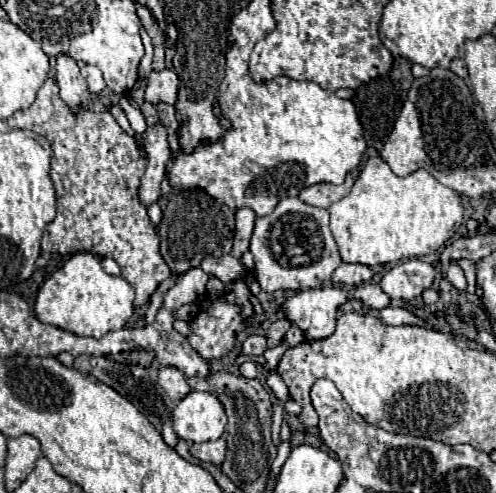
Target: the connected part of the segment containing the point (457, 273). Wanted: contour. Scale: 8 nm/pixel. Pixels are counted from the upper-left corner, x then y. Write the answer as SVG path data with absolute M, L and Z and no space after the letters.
M452 264L446 272L447 279L451 281L451 285L459 291L465 291L467 289L467 281L465 281L465 274L461 271L461 267L457 267L457 264Z

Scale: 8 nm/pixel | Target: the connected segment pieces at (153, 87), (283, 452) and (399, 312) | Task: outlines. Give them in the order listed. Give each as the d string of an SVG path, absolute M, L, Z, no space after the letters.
M163 69L157 73L153 71L149 75L149 85L145 89L144 100L154 105L159 102L175 105L177 93L179 93L179 79L175 71L171 69Z
M283 441L283 443L279 445L279 449L277 449L277 457L275 457L273 465L271 465L271 471L275 473L275 477L277 477L279 469L281 469L281 465L285 463L285 459L289 457L289 451L291 451L291 445L289 445L289 441Z
M385 307L379 311L379 317L383 323L387 325L423 325L423 321L419 317L415 317L413 313L401 309L401 307Z

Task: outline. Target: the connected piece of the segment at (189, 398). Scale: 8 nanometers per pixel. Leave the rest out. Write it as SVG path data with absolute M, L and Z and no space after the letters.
M189 391L173 409L173 429L187 443L219 439L227 425L221 401L207 391Z

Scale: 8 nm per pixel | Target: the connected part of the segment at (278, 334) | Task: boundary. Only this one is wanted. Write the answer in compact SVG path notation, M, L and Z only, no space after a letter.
M277 319L277 321L269 327L269 331L267 331L267 347L269 347L269 349L277 347L277 345L283 341L285 333L289 331L289 327L291 327L291 323L289 323L287 319Z

